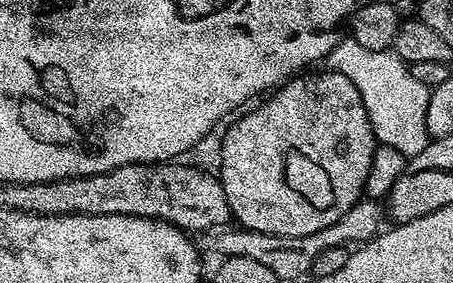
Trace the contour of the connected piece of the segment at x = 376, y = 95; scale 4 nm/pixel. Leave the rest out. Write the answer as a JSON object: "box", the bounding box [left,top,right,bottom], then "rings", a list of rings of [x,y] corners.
{"box":[327,37,431,159],"rings":[[[344,37],[330,51],[327,66],[348,77],[364,101],[375,140],[411,159],[423,152],[430,142],[427,133],[427,107],[431,90],[420,84],[409,66],[395,52],[364,49],[353,37]]]}

